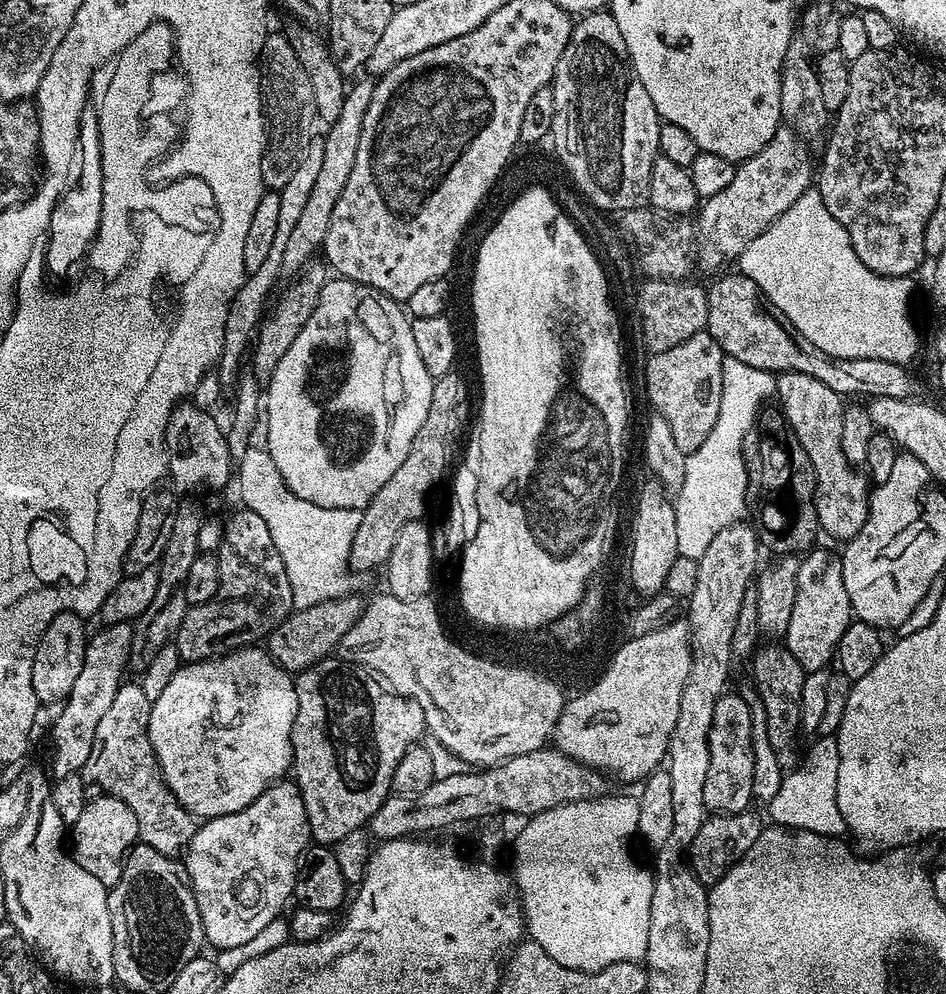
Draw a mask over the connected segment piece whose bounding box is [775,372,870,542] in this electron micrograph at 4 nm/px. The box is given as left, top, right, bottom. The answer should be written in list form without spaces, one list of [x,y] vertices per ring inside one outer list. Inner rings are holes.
[[[782,372],[775,377],[775,395],[780,396],[778,401],[779,407],[782,409],[787,427],[792,427],[791,435],[800,443],[802,450],[806,450],[806,458],[810,458],[810,466],[814,466],[814,474],[816,475],[816,513],[818,514],[818,522],[820,523],[821,533],[826,537],[833,536],[834,539],[840,540],[839,542],[847,542],[853,540],[856,535],[862,530],[862,526],[868,517],[868,501],[870,499],[870,480],[863,471],[857,470],[852,463],[850,463],[846,455],[842,452],[842,418],[846,404],[842,396],[832,390],[825,383],[820,382],[816,378],[812,378],[809,374],[796,373],[796,372]]]

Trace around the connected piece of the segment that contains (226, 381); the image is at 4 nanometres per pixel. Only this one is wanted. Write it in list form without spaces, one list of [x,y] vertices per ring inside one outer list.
[[[314,134],[308,143],[307,150],[303,152],[298,169],[294,170],[294,175],[290,178],[290,182],[282,189],[279,189],[278,223],[277,233],[274,234],[273,249],[269,251],[269,256],[266,257],[266,260],[259,266],[258,270],[252,272],[248,277],[245,277],[244,284],[232,300],[229,313],[227,314],[226,330],[223,332],[223,353],[216,363],[216,370],[219,374],[221,387],[233,387],[237,381],[239,372],[241,371],[241,355],[245,352],[247,346],[249,349],[253,336],[259,324],[263,321],[266,298],[275,286],[278,278],[281,279],[283,275],[287,241],[289,241],[291,237],[291,231],[294,230],[295,223],[298,222],[299,216],[302,215],[303,207],[306,206],[307,199],[310,198],[314,183],[318,180],[324,150],[324,136]]]

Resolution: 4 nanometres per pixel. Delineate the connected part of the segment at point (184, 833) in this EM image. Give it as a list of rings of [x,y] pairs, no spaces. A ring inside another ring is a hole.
[[[121,683],[118,694],[114,694],[114,702],[106,709],[102,722],[98,722],[98,730],[94,730],[94,742],[90,750],[90,758],[86,765],[86,776],[97,784],[101,793],[118,798],[134,810],[134,818],[138,818],[139,843],[150,846],[167,856],[179,857],[194,838],[198,827],[197,817],[193,816],[178,802],[178,798],[168,788],[168,783],[160,773],[160,763],[156,760],[154,746],[150,742],[150,710],[152,701],[146,698],[139,683]]]

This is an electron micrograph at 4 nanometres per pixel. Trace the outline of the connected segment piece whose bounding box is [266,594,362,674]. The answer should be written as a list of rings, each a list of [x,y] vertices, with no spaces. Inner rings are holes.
[[[356,594],[340,596],[337,600],[327,600],[318,606],[293,611],[273,632],[268,633],[266,651],[281,668],[290,674],[299,674],[335,653],[336,645],[348,633],[350,626],[358,622],[361,611],[362,600]]]

